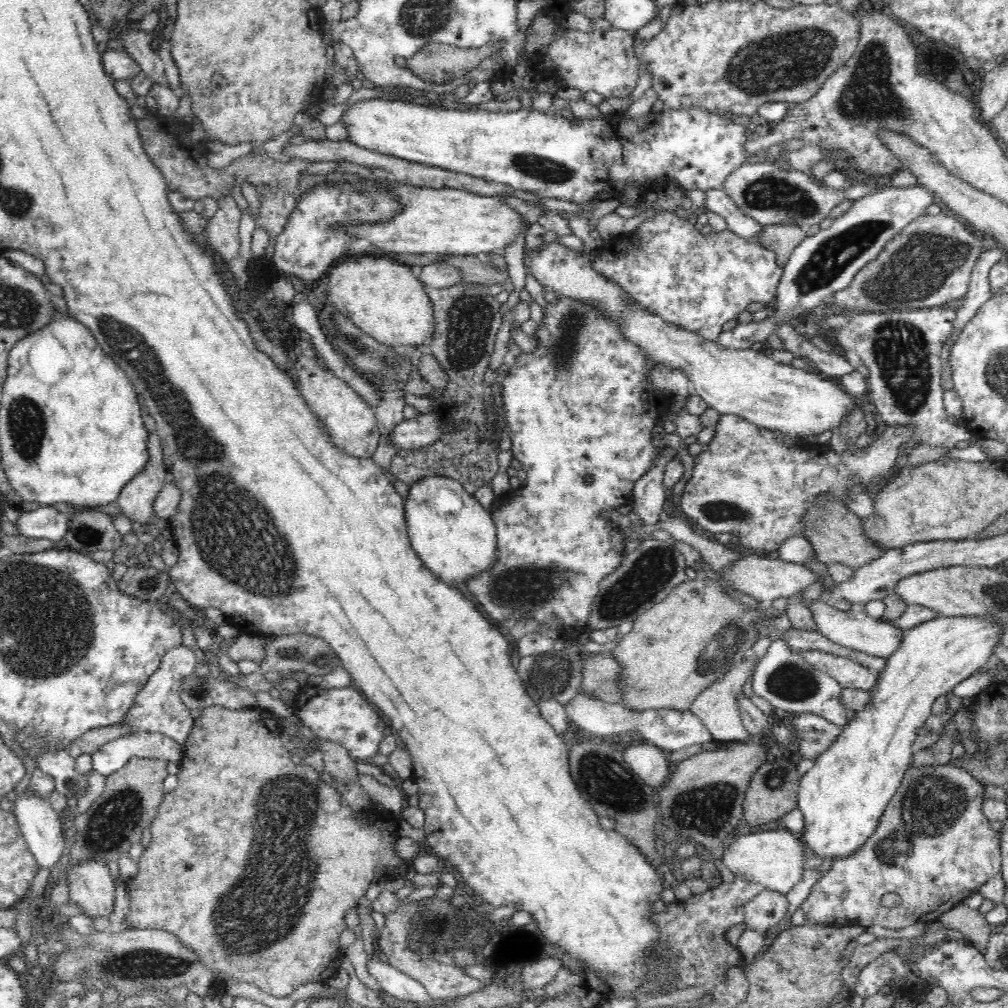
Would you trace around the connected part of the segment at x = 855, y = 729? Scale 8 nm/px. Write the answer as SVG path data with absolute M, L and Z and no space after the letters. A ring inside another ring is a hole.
M974 616L936 617L906 631L902 642L887 656L884 668L880 668L878 681L870 690L870 702L854 712L854 718L842 726L834 742L813 759L812 767L800 777L797 804L804 815L803 841L808 849L823 858L838 858L852 854L866 842L911 765L913 744L931 715L934 700L949 694L956 684L978 672L984 662L989 662L998 638L1000 627L996 623L992 625L990 619Z

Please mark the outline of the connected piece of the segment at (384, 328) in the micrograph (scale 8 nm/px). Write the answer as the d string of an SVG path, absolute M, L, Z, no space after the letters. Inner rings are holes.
M374 252L342 256L326 270L323 280L328 289L327 292L322 294L326 294L326 299L330 301L336 311L350 319L367 336L374 337L382 344L389 346L409 344L416 347L420 344L426 345L432 340L434 315L432 315L430 297L426 295L424 285L418 280L418 277L412 275L410 267L399 262L393 256L385 256Z

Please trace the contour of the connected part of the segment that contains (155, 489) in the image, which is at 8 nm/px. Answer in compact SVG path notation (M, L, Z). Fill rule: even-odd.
M149 432L147 442L148 463L137 476L126 482L117 498L126 516L142 524L150 524L153 521L152 502L162 490L164 477L168 472L163 462L163 446L158 434Z

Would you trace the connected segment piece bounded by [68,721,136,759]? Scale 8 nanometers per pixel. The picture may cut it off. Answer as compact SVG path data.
M127 722L112 724L109 727L97 728L96 730L88 731L83 734L79 739L76 739L69 748L69 753L77 759L81 754L92 754L96 752L103 744L116 740L120 737L127 737L128 735L135 734Z

